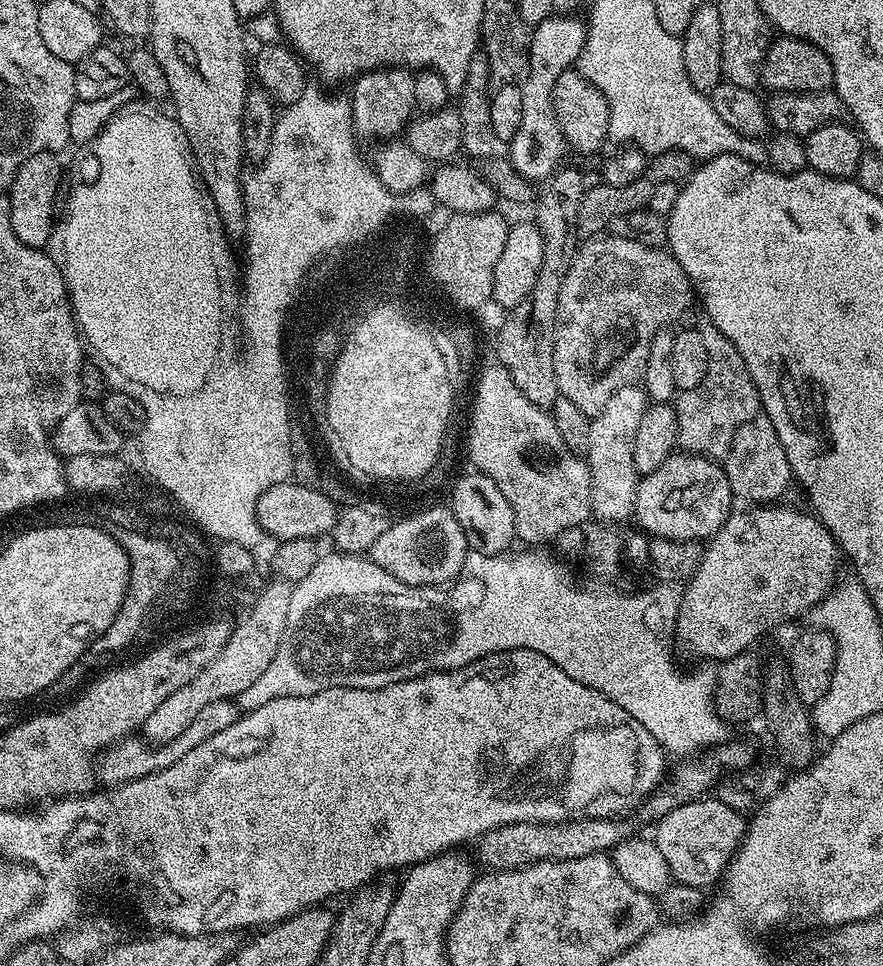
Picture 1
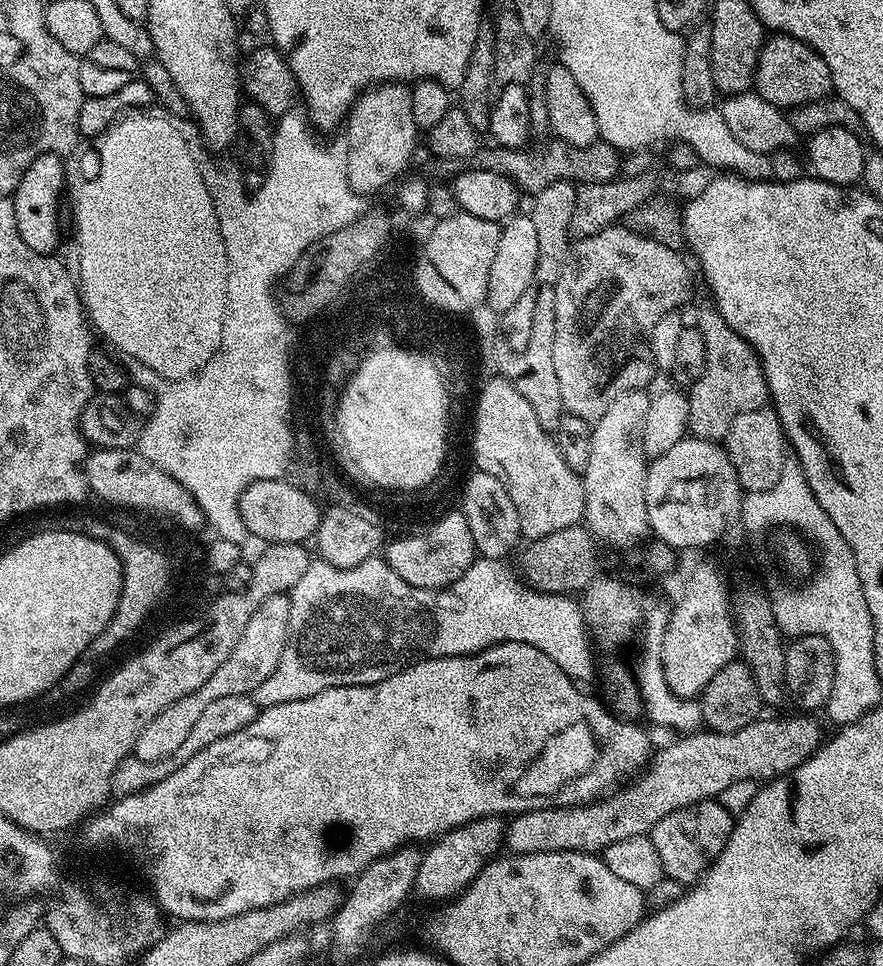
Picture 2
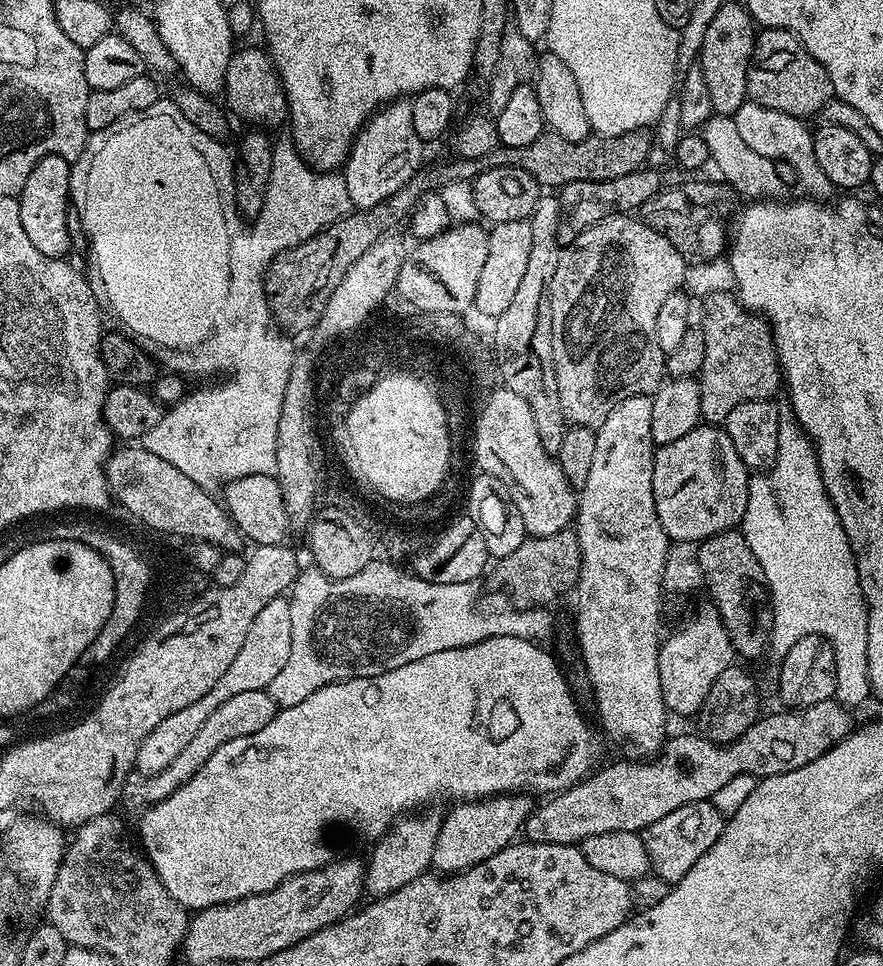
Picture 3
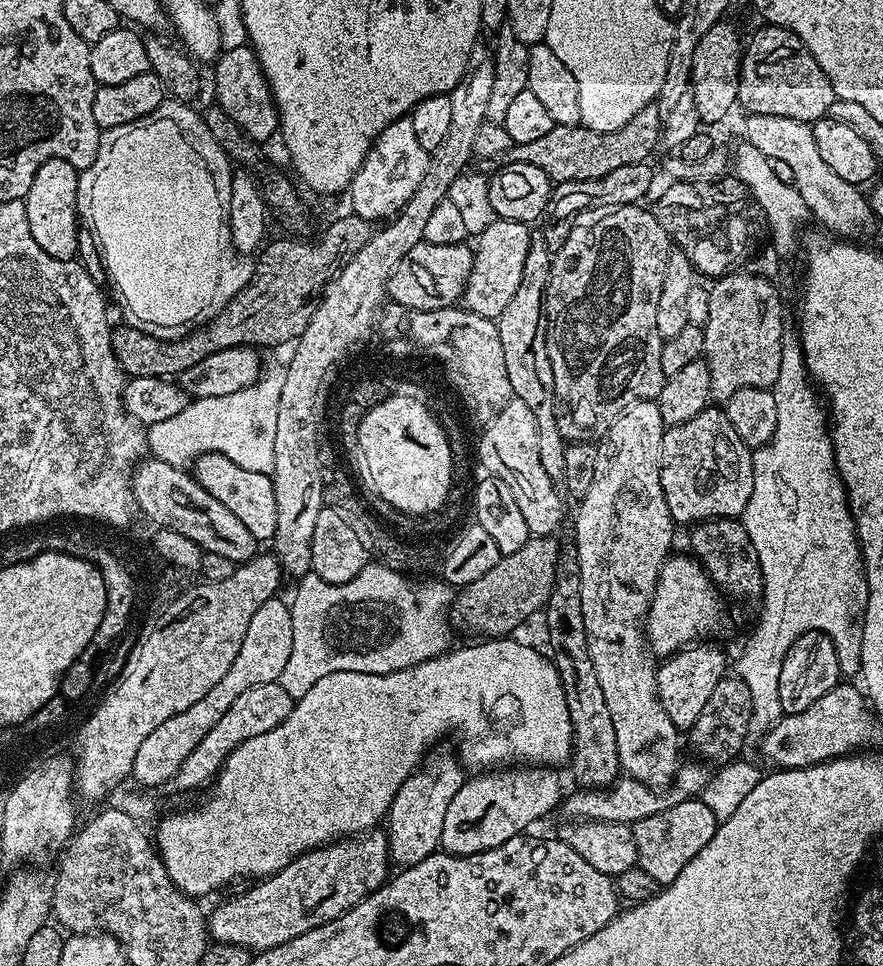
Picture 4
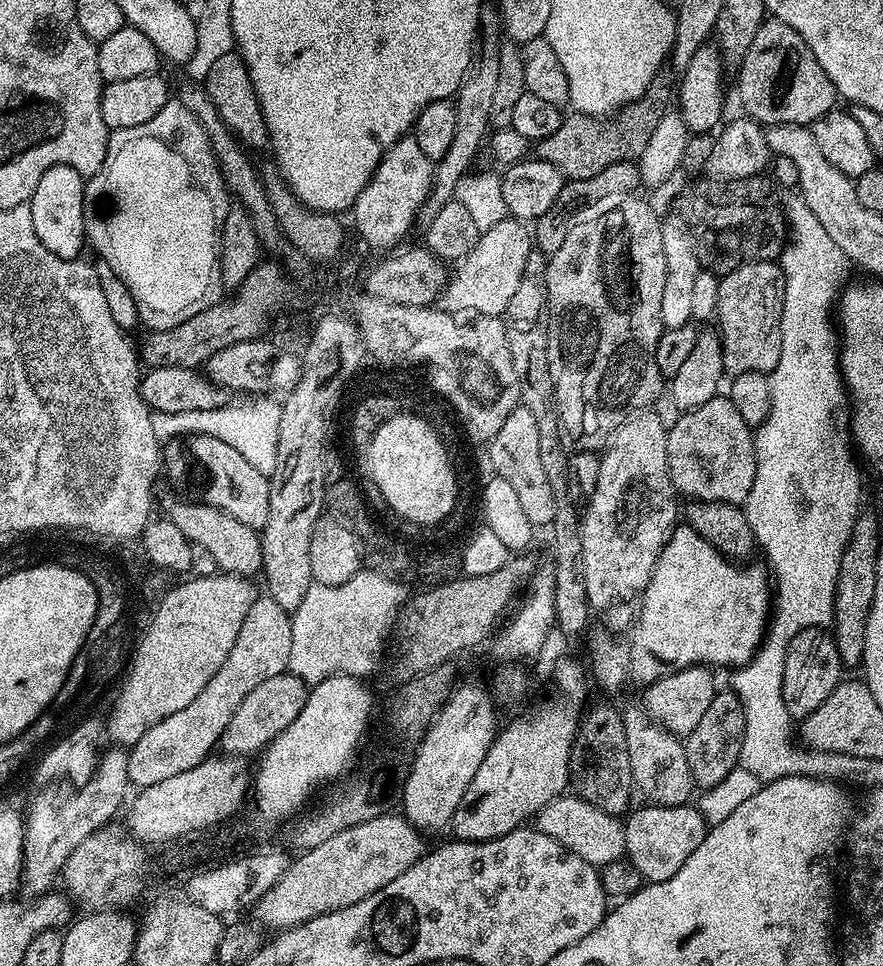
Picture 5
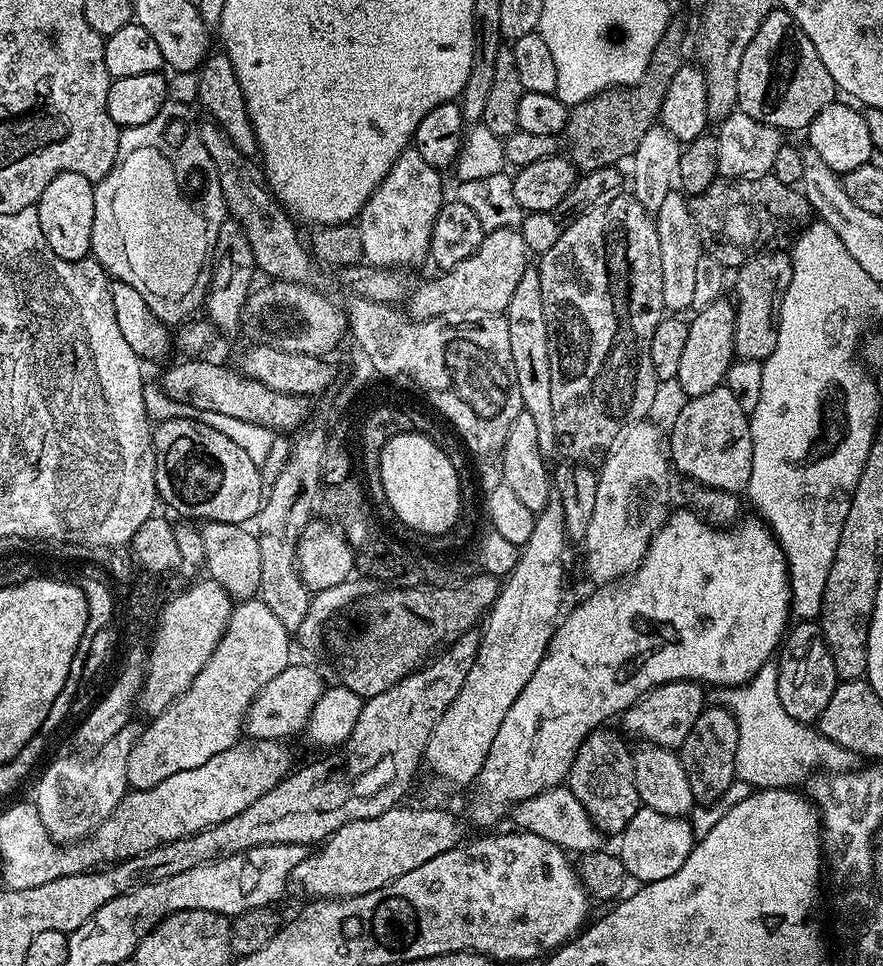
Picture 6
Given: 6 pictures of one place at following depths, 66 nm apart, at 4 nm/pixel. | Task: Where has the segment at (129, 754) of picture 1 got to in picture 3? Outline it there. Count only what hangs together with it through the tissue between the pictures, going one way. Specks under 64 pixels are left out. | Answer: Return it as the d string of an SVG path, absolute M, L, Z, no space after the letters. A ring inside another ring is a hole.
M246 690L242 694L234 694L234 698L222 702L222 706L218 706L218 710L214 710L214 714L210 714L210 718L202 722L198 734L190 738L187 746L171 760L170 766L158 770L158 774L144 774L135 770L130 773L120 795L123 807L143 810L157 804L162 798L168 798L174 790L178 790L178 786L190 782L190 778L206 764L206 758L213 756L222 745L234 742L234 738L246 738L246 734L262 730L266 722L276 717L277 711L278 705L272 701L272 696L267 690Z

